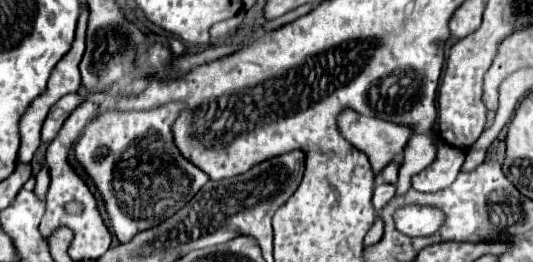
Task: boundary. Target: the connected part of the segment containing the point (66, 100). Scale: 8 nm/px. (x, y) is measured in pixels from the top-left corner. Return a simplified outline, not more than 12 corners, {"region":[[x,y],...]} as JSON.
{"region":[[67,94],[45,118],[41,140],[45,144],[57,136],[65,118],[83,100]]}

